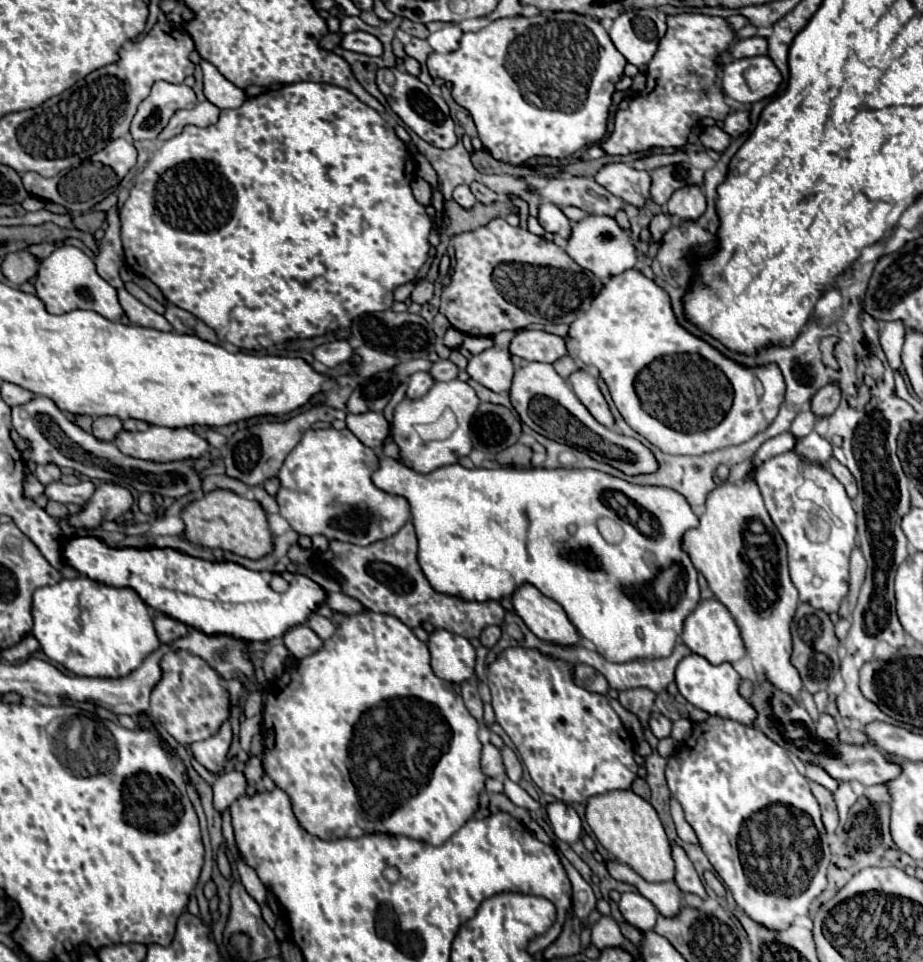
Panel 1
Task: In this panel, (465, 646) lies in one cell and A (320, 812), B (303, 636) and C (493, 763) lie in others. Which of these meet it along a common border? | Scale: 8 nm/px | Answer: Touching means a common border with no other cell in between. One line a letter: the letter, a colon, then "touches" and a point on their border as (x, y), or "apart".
A: touches (432, 668)
B: apart
C: apart

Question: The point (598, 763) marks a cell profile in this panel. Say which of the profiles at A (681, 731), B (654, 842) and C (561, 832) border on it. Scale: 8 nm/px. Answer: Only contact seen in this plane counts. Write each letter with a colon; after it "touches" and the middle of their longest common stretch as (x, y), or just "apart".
A: apart
B: touches (607, 791)
C: touches (562, 801)

